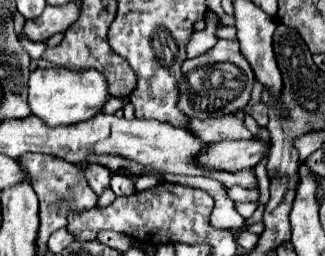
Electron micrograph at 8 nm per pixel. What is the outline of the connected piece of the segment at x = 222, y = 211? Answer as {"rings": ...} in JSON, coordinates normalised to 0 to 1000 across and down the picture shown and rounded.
{"rings":[[[517,680],[511,703],[542,711],[542,719],[585,719],[585,727],[603,727],[603,734],[652,758],[658,781],[665,781],[658,828],[646,844],[652,883],[702,891],[702,898],[751,898],[757,891],[757,859],[732,836],[732,820],[720,805],[726,789],[708,781],[702,742],[683,711],[634,695],[634,688],[603,688],[597,695],[597,688],[542,688],[542,680]]]}

